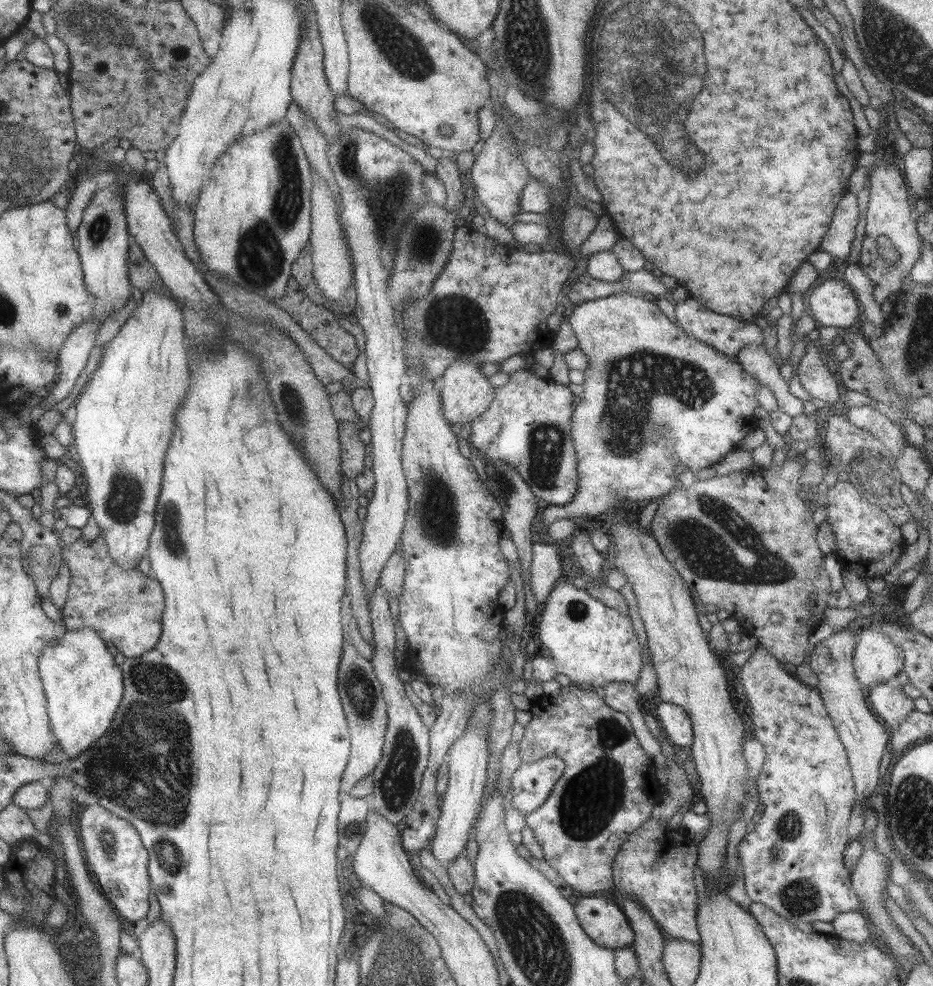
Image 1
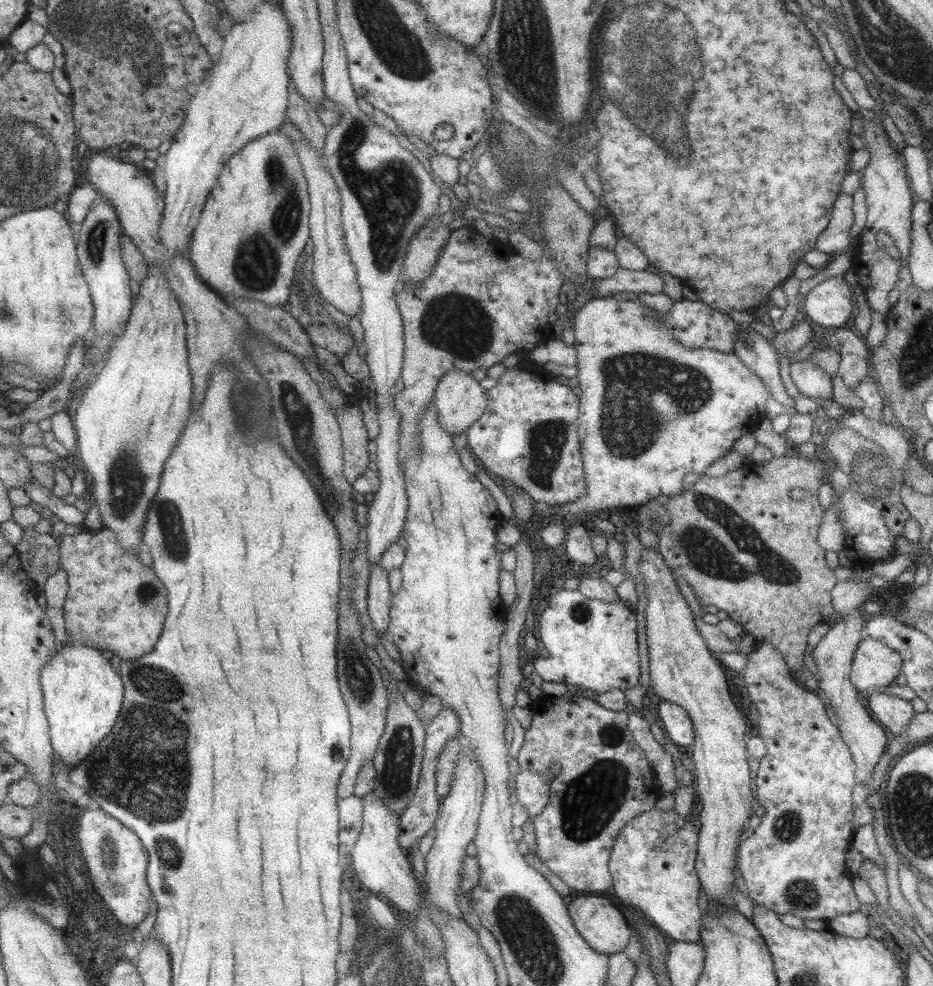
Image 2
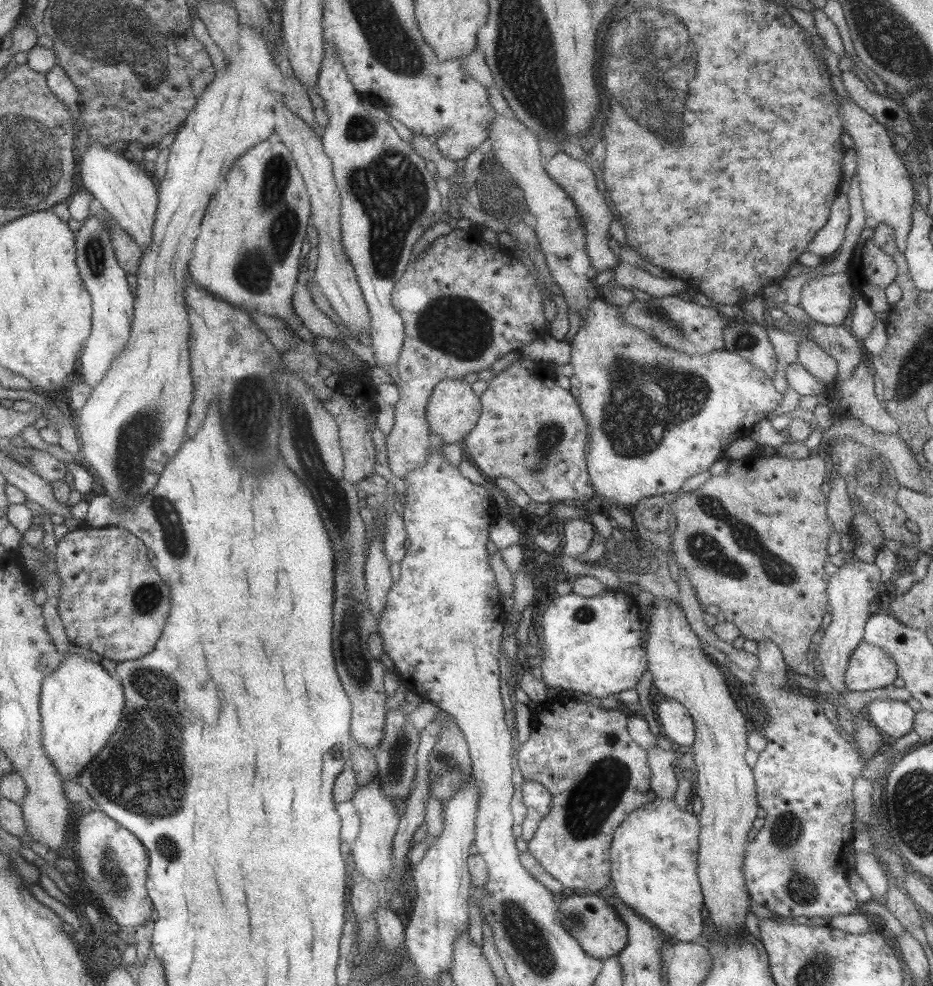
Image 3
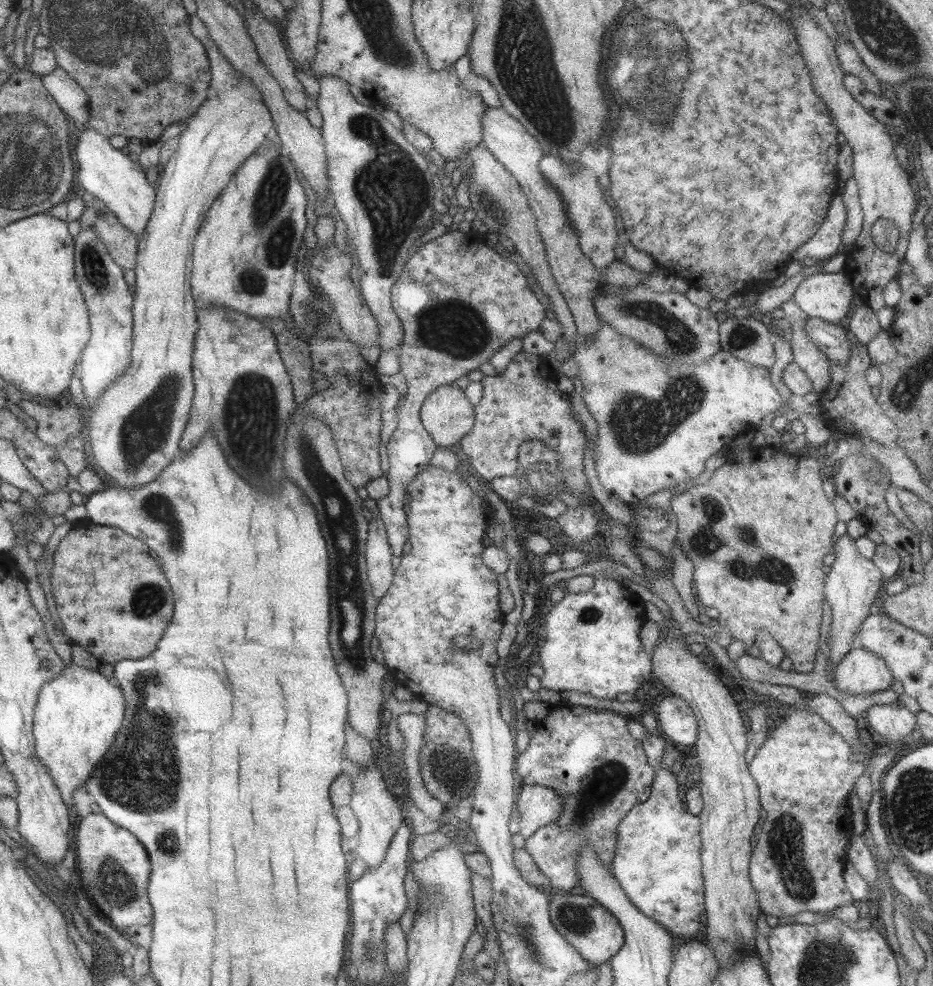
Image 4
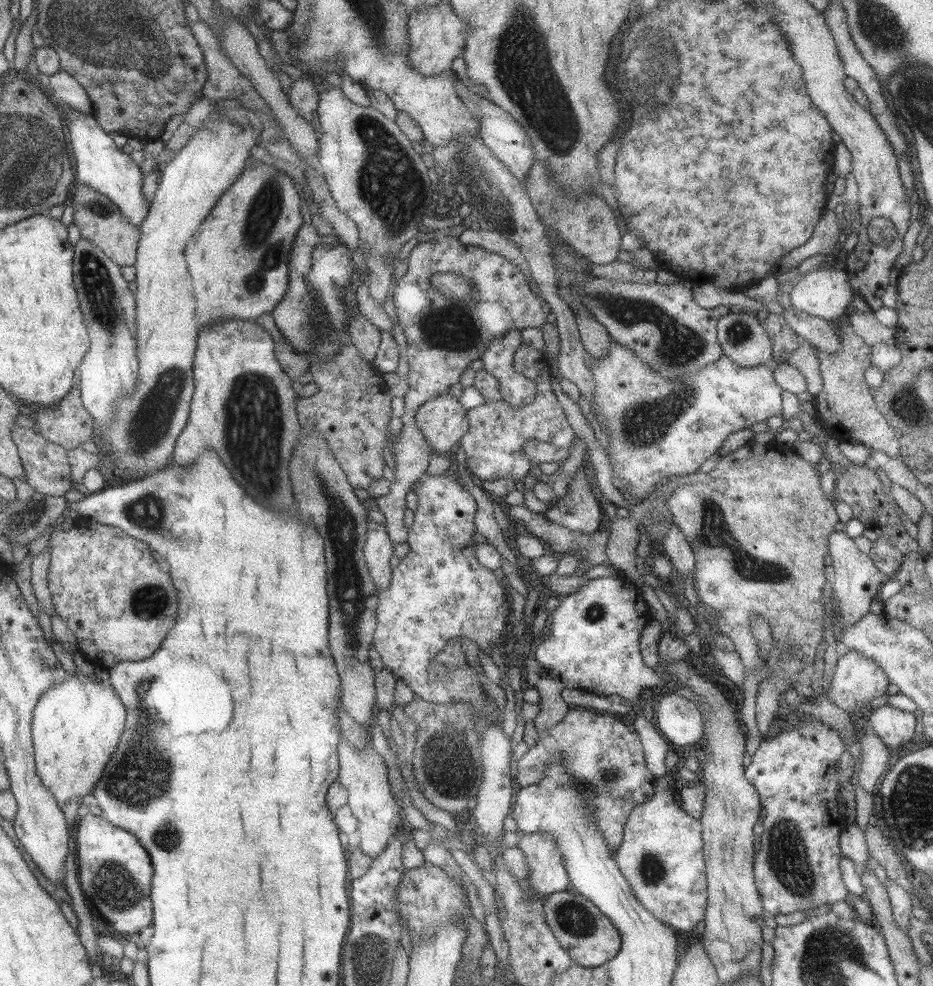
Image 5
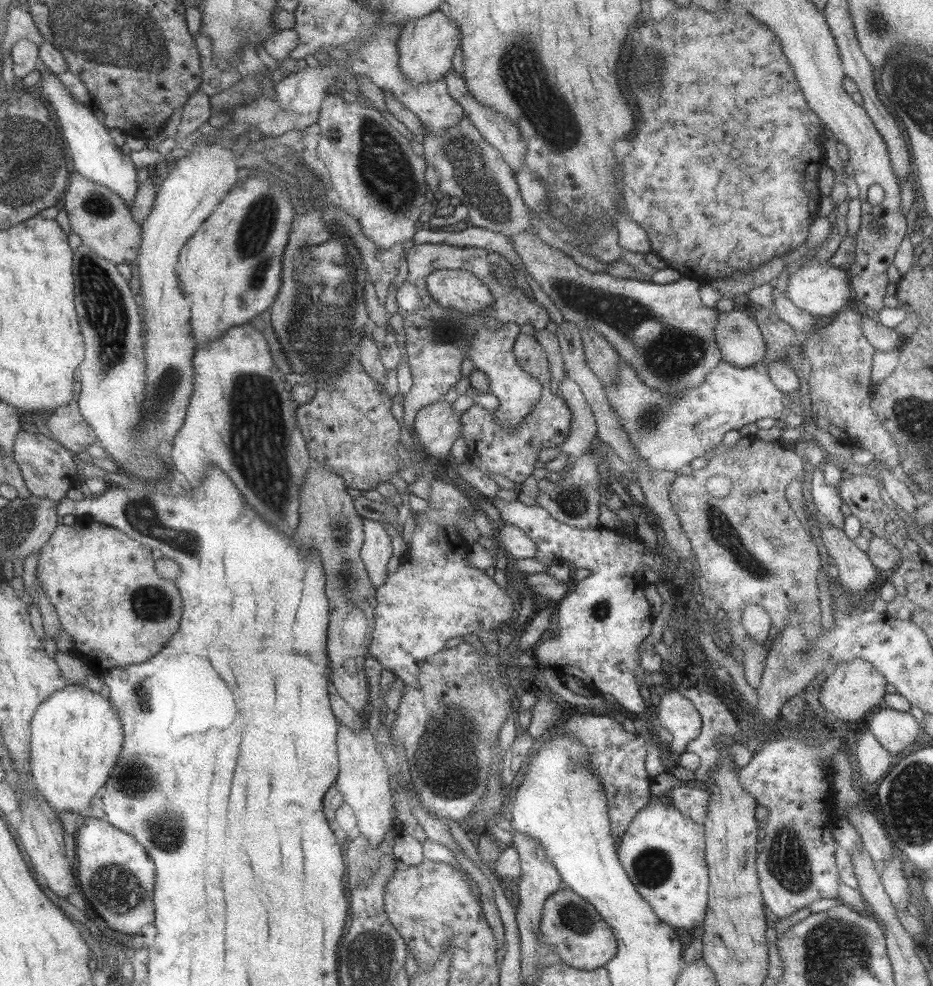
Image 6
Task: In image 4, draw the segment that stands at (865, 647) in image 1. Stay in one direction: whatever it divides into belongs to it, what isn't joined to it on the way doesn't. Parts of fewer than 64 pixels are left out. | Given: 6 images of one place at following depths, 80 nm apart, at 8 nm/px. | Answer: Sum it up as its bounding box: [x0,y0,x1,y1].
[832,645,894,694]

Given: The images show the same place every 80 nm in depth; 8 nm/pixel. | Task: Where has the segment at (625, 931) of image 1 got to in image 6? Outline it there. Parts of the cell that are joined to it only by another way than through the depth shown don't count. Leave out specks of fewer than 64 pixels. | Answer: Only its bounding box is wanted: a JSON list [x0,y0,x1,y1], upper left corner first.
[540,888,617,970]

